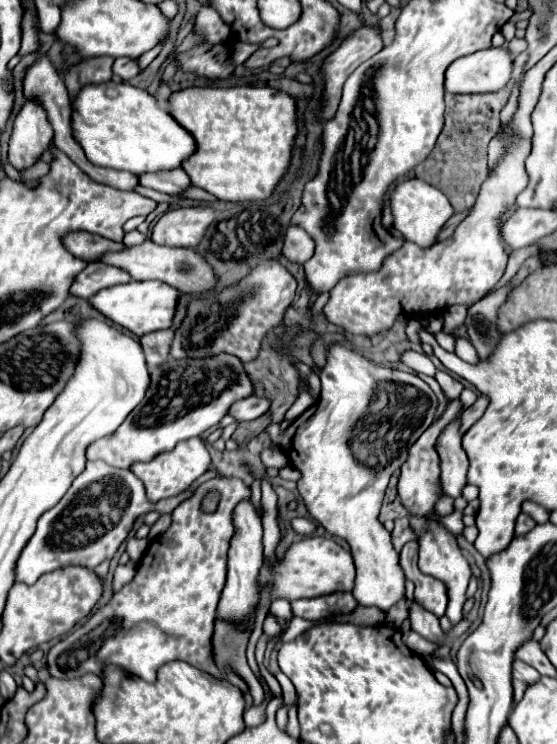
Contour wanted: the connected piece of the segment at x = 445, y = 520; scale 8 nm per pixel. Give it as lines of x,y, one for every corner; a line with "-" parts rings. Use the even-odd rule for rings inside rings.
456,511
450,515
437,515
434,518
438,520
448,531
450,531
454,535
462,535
462,530
465,528
462,521
462,516
462,512

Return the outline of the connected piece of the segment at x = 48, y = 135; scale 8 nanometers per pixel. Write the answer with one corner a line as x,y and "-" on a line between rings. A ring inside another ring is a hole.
28,104
20,110
14,120
14,132
10,138
8,160
16,170
32,168
42,152
48,150
52,140
52,128
48,128
48,120
44,120
44,112
36,108
36,104

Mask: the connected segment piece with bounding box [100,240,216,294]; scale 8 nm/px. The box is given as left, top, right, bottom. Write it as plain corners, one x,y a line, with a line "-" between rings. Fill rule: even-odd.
144,240
138,246
126,246
120,252
106,252
100,256
100,262
126,270
132,276
132,280
160,280
160,282
164,282
176,290
188,292
188,294
208,292
216,284
216,276
214,276
212,268
208,268
204,264
204,260
200,260
200,256
196,256
194,250
158,246
158,244
152,244
152,240

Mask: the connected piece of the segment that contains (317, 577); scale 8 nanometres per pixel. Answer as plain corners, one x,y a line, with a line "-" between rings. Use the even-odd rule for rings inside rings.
328,536
304,537
300,542
292,544
292,548
286,552
286,558
278,564
262,566
260,570
260,588
264,584
272,584
272,598
286,598
286,600
298,600
298,598
318,598
334,592
352,592
354,588
354,562
352,554
338,546

